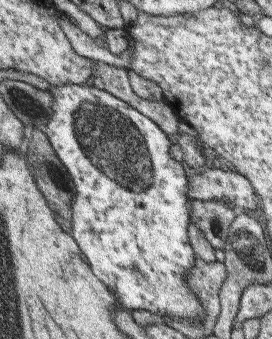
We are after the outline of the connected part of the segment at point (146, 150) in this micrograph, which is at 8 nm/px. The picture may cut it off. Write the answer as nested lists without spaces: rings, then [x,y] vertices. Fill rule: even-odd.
[[[62,84],[61,86],[50,86],[48,89],[52,96],[52,108],[50,108],[50,116],[46,120],[46,125],[41,128],[48,138],[52,149],[63,162],[66,169],[69,170],[71,178],[75,178],[75,210],[71,210],[71,236],[73,236],[78,248],[87,258],[88,265],[91,270],[95,270],[95,274],[99,274],[99,278],[103,278],[103,282],[107,282],[107,286],[111,286],[111,290],[115,290],[117,300],[123,308],[129,312],[132,310],[148,310],[156,319],[165,317],[173,317],[175,319],[191,319],[198,321],[202,318],[203,309],[199,304],[198,298],[190,291],[190,286],[186,283],[186,274],[190,272],[190,268],[194,265],[194,249],[190,245],[187,238],[187,206],[185,206],[185,190],[188,187],[188,180],[185,180],[185,172],[181,168],[179,162],[175,162],[167,150],[171,144],[165,138],[165,133],[146,116],[131,108],[126,102],[115,98],[112,94],[99,90],[92,86],[75,86],[74,84]]]

